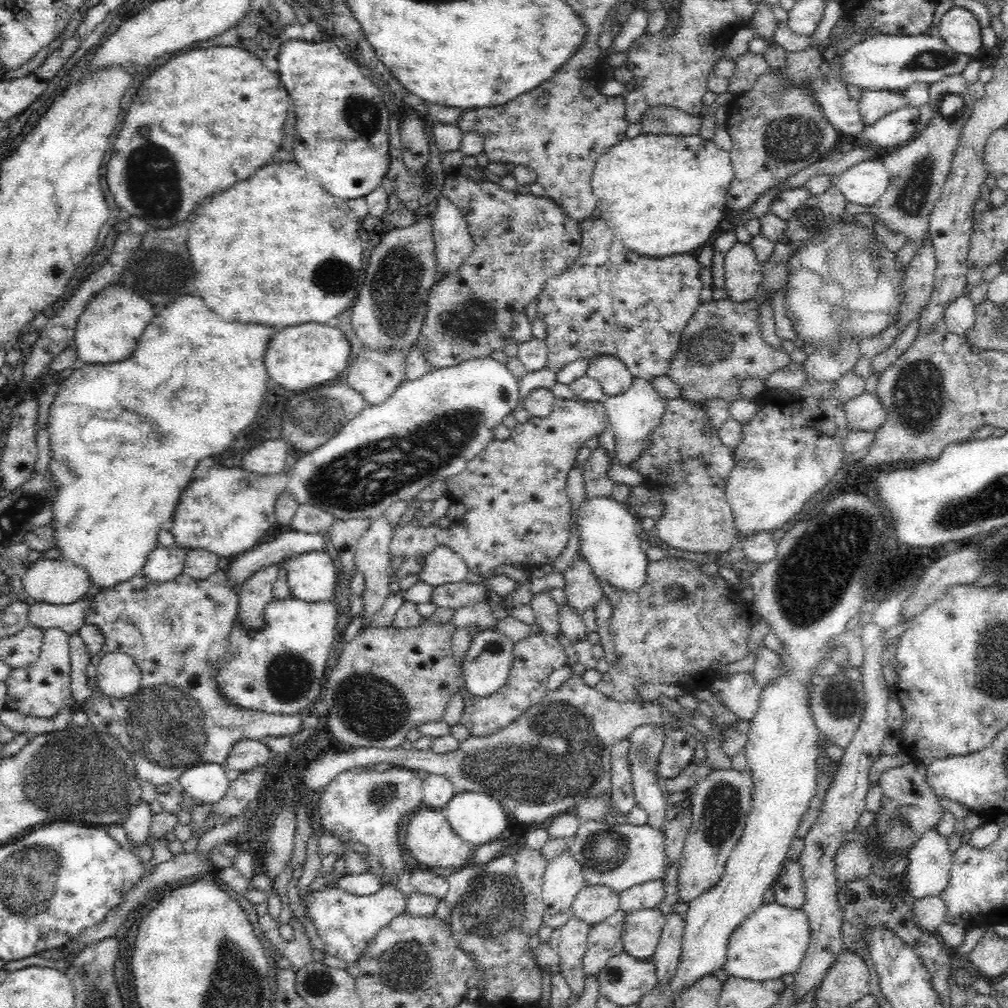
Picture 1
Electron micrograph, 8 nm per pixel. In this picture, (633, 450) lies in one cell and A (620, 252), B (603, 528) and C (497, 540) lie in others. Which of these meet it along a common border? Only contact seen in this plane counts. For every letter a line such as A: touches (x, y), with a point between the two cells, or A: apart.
A: touches (643, 378)
B: apart
C: touches (608, 420)

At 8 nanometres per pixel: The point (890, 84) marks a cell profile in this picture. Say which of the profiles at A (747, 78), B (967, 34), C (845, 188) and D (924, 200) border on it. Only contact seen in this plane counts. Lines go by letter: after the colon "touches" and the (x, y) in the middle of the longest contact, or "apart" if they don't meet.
A: apart
B: touches (953, 50)
C: apart
D: touches (944, 76)

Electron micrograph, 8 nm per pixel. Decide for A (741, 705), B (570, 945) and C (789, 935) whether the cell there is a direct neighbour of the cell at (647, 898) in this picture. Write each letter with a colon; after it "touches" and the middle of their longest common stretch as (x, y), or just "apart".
A: apart
B: apart
C: apart

